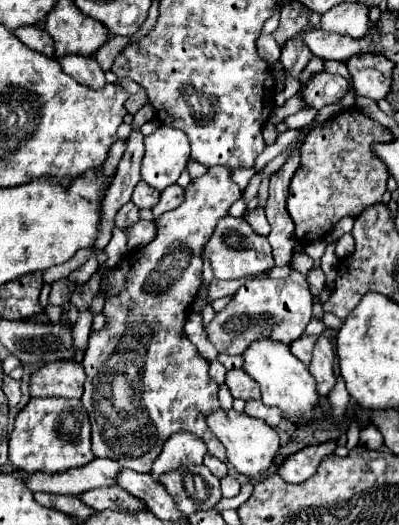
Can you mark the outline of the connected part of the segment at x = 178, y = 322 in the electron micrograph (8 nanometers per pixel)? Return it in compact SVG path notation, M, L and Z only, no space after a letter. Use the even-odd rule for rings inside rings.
M223 165L209 169L203 177L193 179L185 187L185 201L177 209L161 215L161 219L155 221L157 237L147 247L129 251L115 269L103 275L103 289L107 291L103 313L109 317L109 325L105 325L101 333L91 333L89 337L83 359L87 381L81 397L81 403L91 419L95 457L107 457L117 461L121 467L149 473L153 461L161 453L163 443L177 431L191 431L207 443L213 457L227 461L225 447L205 425L205 417L219 407L219 385L209 377L209 361L201 357L197 347L185 337L183 325L203 283L201 251L213 235L217 221L229 213L229 207L237 199L241 199L241 189L233 185L231 171Z

